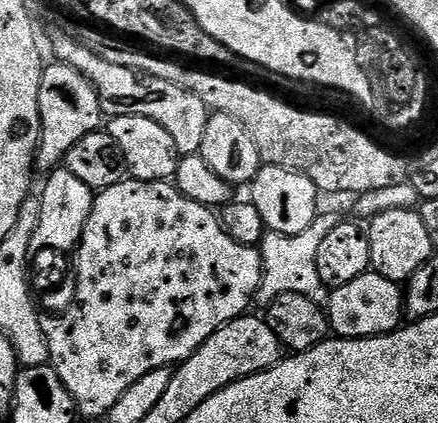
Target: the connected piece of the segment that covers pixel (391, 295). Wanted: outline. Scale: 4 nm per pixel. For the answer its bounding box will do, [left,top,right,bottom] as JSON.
[327,270,404,340]

